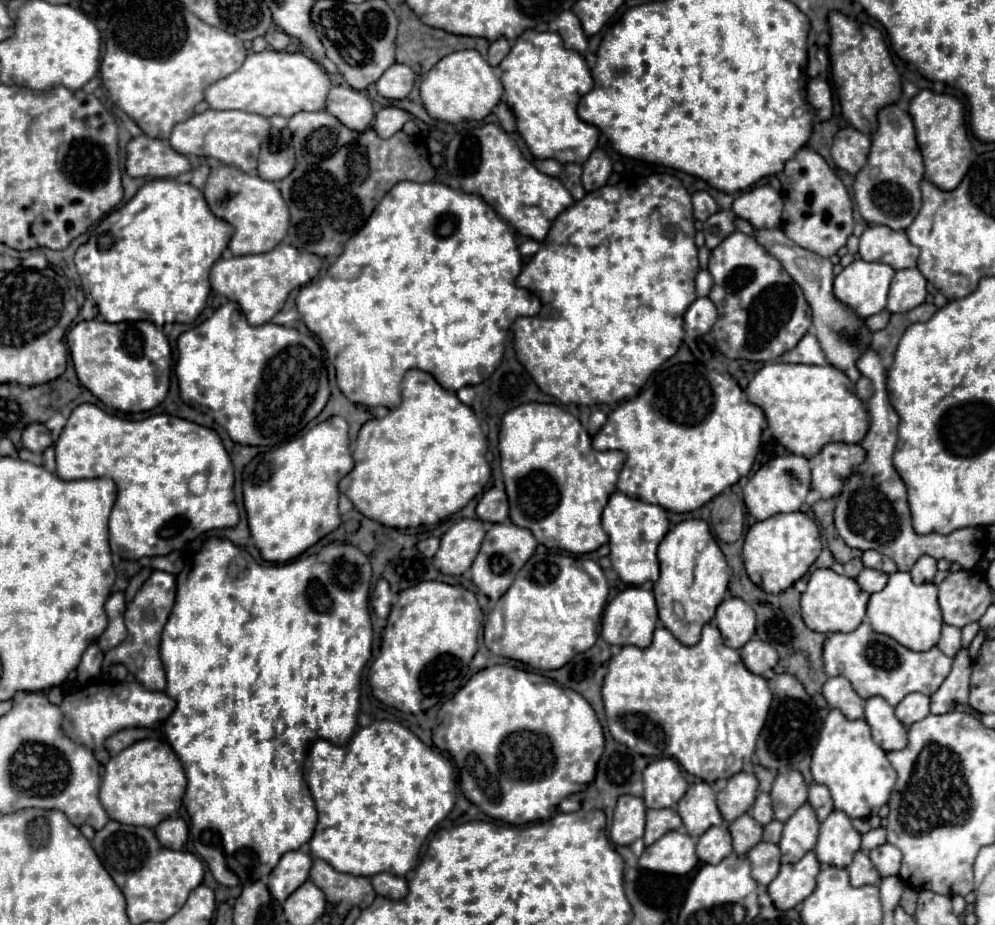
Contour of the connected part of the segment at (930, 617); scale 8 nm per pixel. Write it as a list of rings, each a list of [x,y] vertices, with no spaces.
[[[893,572],[889,574],[887,586],[881,592],[871,594],[867,604],[867,620],[871,622],[873,630],[879,630],[879,634],[895,638],[909,650],[929,650],[939,642],[943,626],[943,616],[937,604],[937,586],[915,586],[909,572]]]

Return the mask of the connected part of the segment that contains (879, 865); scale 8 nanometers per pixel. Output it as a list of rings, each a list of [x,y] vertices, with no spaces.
[[[881,844],[875,850],[871,850],[871,862],[877,868],[877,872],[881,874],[881,878],[887,876],[897,876],[899,874],[899,866],[901,866],[901,854],[899,848],[891,846],[891,844]]]

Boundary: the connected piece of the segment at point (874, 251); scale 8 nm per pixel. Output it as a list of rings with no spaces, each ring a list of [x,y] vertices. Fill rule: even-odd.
[[[873,224],[859,238],[859,256],[867,262],[887,262],[895,270],[903,270],[917,266],[919,248],[909,242],[903,230]]]

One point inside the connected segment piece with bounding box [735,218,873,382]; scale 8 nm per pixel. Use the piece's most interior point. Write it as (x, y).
(844, 337)

